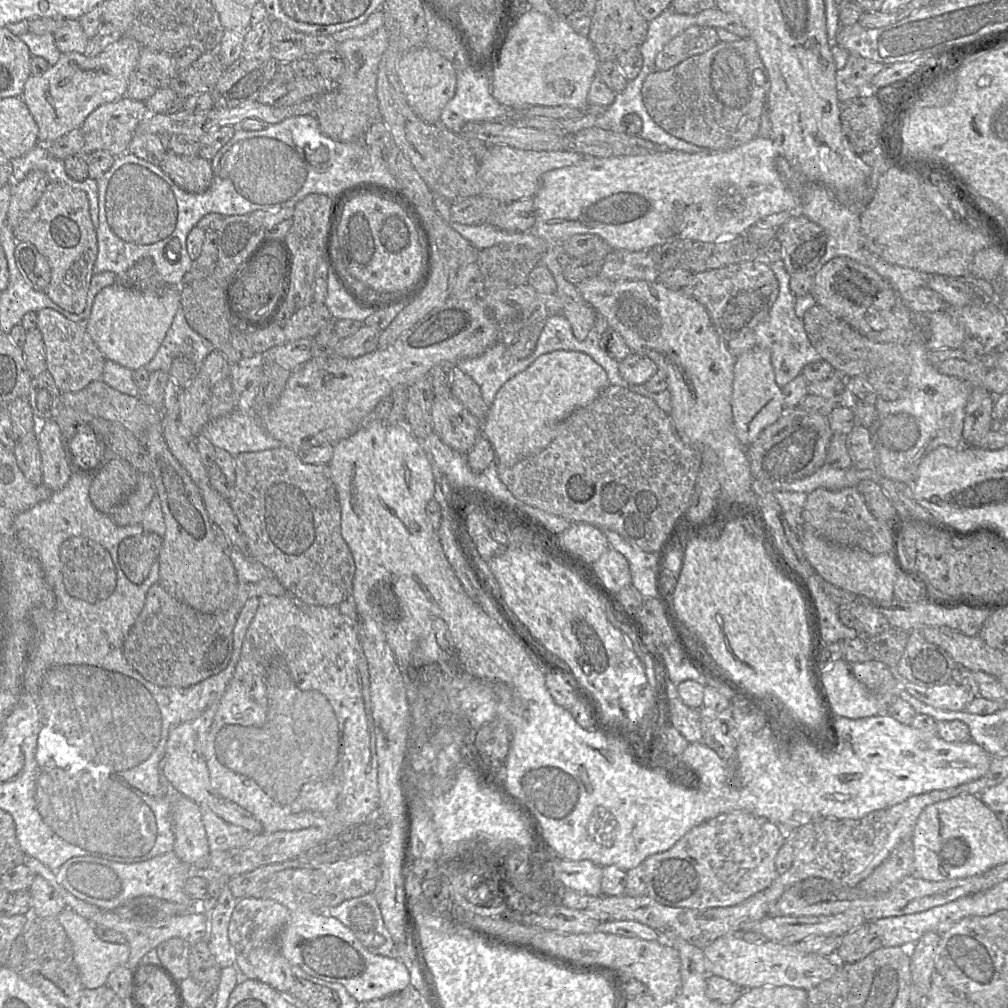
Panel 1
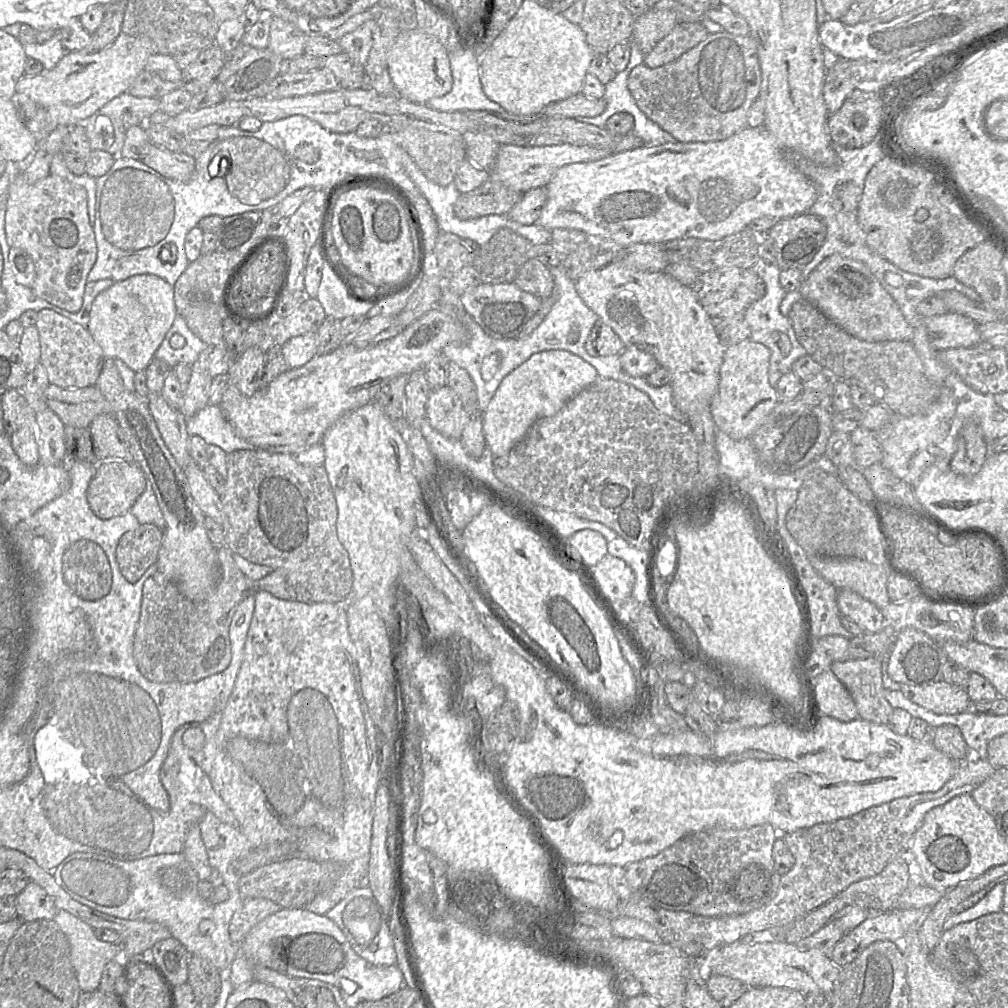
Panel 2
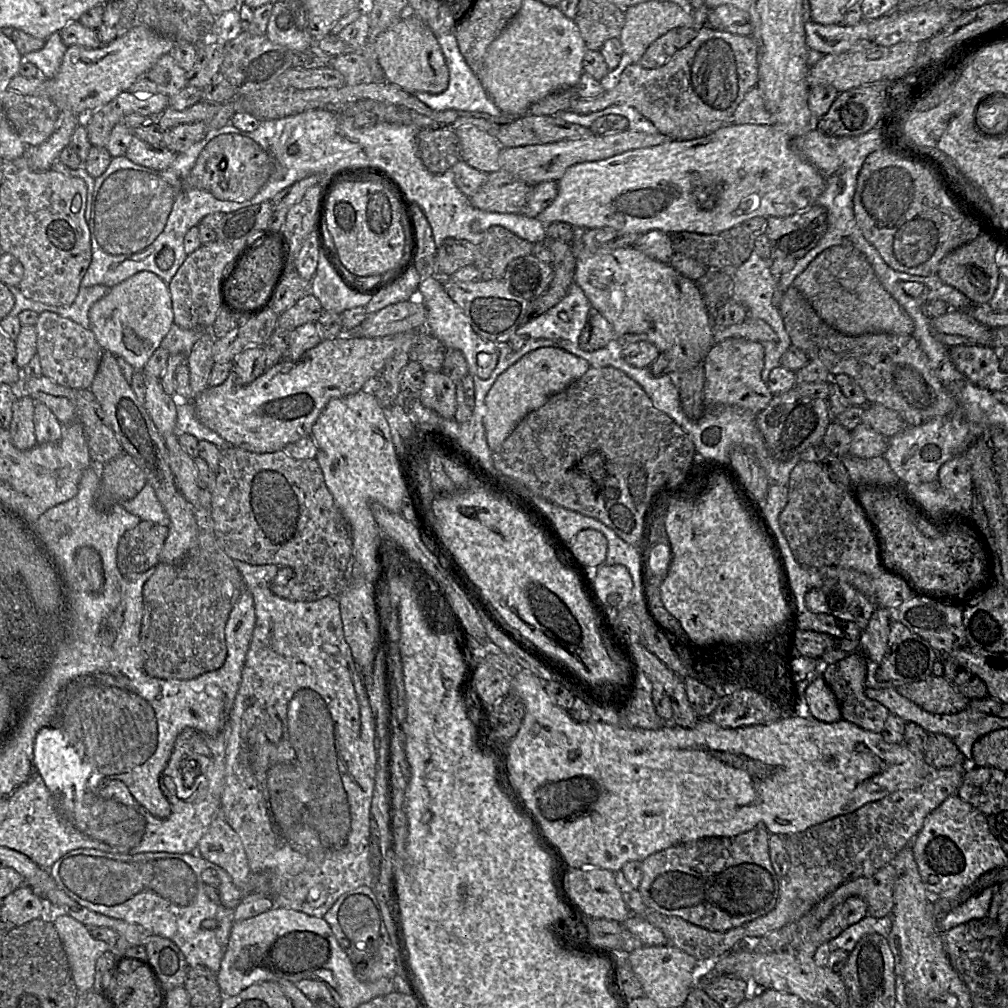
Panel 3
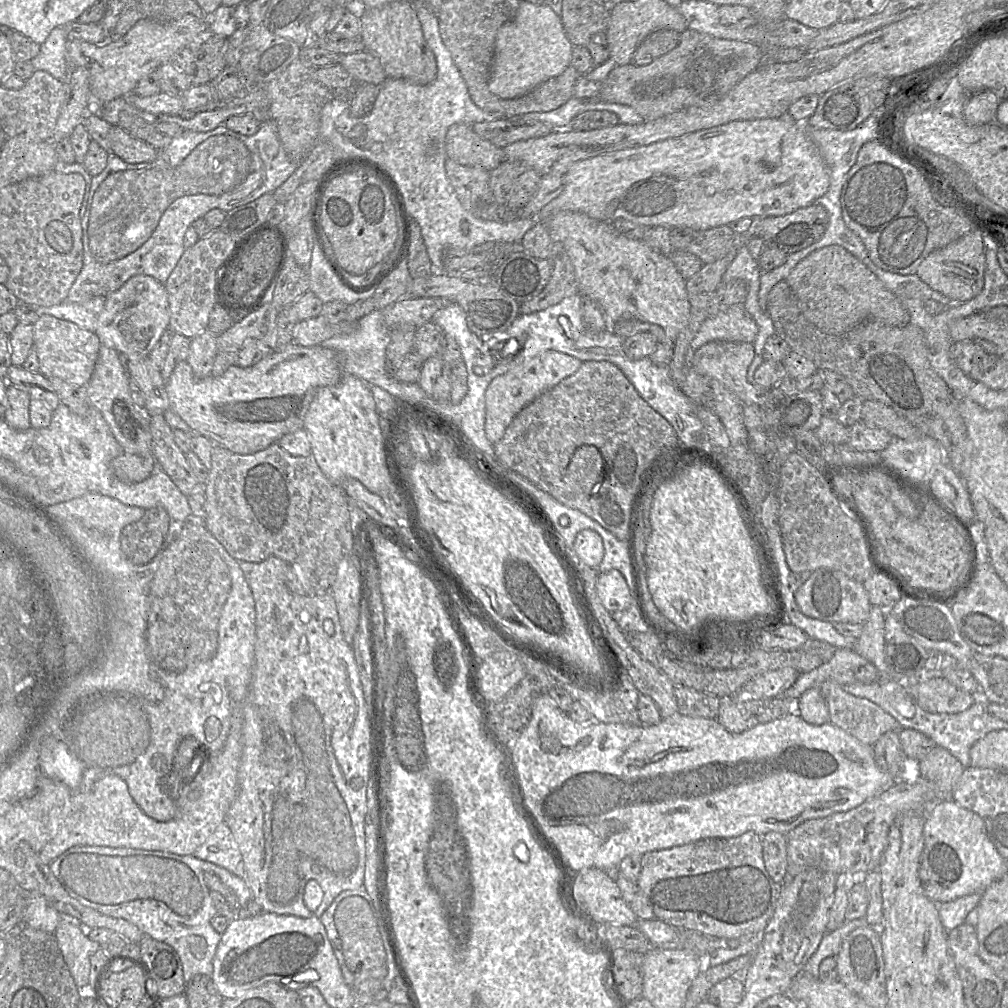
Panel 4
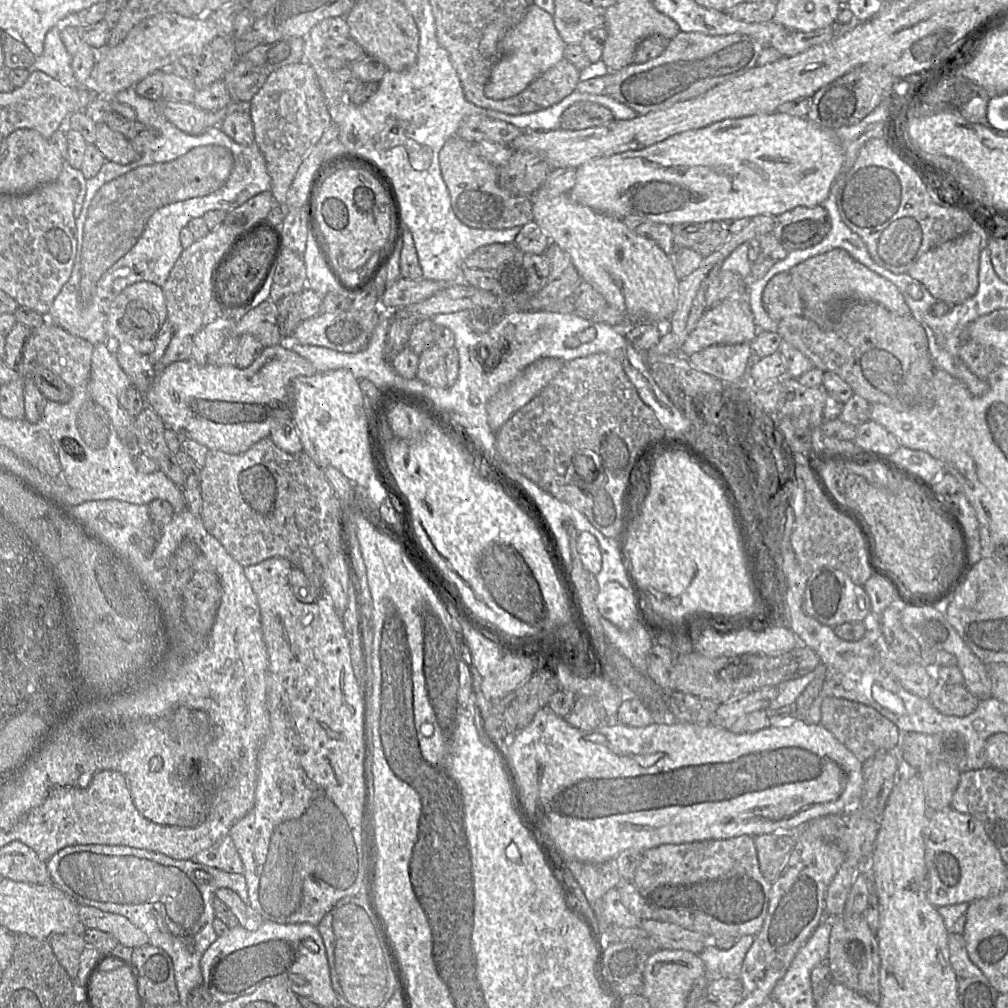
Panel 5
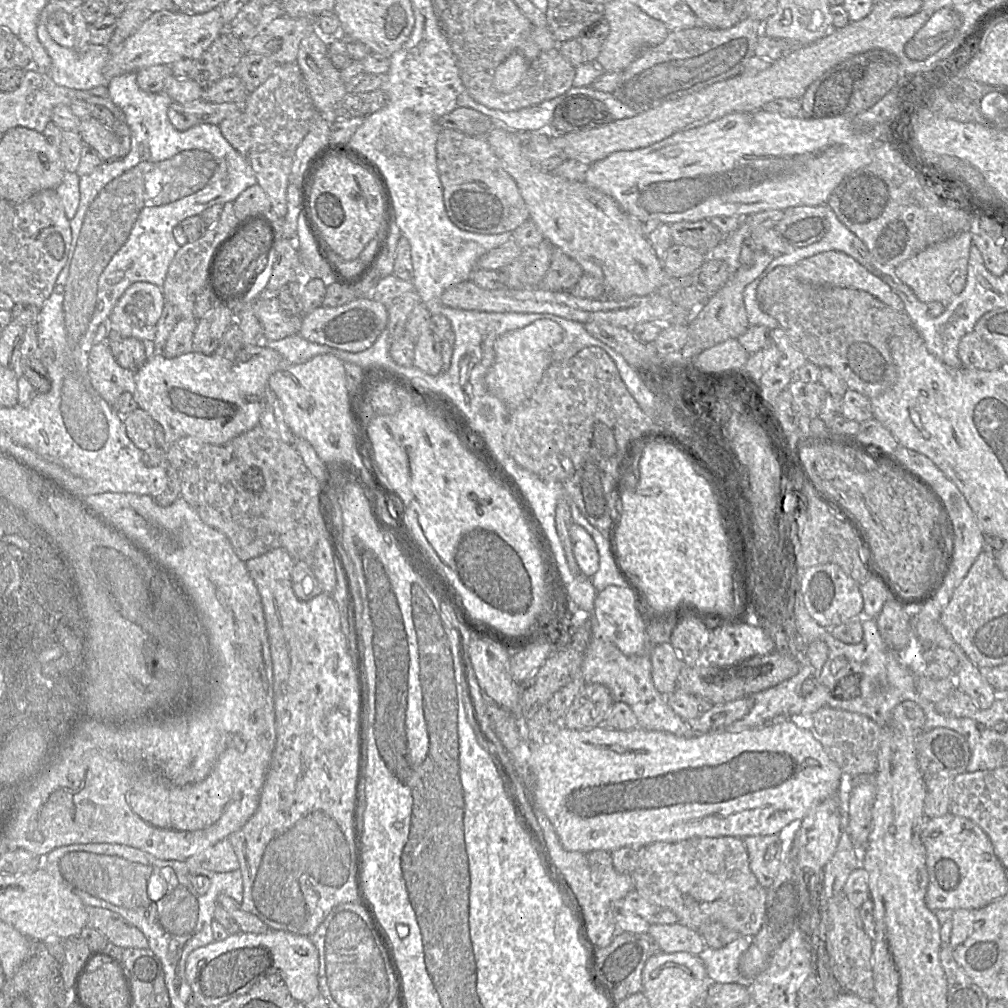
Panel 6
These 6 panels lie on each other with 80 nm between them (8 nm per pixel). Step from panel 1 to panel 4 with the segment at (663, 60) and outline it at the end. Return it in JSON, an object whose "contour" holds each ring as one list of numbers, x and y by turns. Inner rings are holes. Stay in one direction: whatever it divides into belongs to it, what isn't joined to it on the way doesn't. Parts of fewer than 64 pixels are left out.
{"contour":[[662,29,648,35,636,49,632,64,646,66,669,53,680,41,680,34,674,30]]}

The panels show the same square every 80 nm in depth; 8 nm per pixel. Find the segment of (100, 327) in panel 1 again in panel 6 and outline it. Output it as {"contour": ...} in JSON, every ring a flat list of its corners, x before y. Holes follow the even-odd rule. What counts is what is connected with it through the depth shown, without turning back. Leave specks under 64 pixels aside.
{"contour":[[149,282,130,285,109,316,109,328,124,337,153,344,165,298,162,288]]}

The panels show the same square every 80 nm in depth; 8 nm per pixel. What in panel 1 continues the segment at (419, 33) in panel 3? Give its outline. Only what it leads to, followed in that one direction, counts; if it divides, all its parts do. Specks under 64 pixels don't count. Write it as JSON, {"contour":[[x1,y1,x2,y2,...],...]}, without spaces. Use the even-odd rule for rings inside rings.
{"contour":[[425,46,403,54,397,64,397,75,407,102,422,120,439,123,443,108,456,91,457,71,452,63,436,50]]}

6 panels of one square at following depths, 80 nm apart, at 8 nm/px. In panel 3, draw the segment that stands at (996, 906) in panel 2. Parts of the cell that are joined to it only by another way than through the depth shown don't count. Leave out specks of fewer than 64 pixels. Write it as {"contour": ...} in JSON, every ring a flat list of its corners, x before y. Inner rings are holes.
{"contour":[[995,886,985,888,951,910,940,922,942,932,948,931,957,925,966,923,973,919,988,916,996,889,997,887]]}

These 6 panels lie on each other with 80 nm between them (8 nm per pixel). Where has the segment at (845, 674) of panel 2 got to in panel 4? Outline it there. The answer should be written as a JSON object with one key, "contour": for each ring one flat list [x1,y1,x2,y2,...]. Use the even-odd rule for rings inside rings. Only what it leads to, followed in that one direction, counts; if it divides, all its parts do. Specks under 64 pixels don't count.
{"contour":[[825,681,820,685,820,690,828,706,829,722,840,727,864,744,873,746,886,732,900,732,902,729,897,720,880,706,866,698,848,693,842,685,836,682]]}

